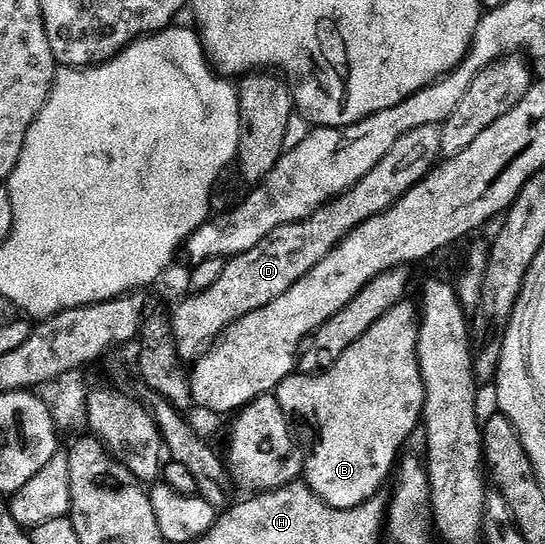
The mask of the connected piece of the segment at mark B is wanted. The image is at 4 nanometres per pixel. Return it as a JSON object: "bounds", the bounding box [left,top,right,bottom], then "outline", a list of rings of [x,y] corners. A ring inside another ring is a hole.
{"bounds":[276,325,426,510],"outline":[[[376,325],[364,332],[331,370],[313,376],[295,372],[276,391],[287,416],[303,418],[318,430],[318,443],[304,462],[304,481],[321,502],[337,510],[362,506],[385,482],[387,485],[403,453],[402,445],[423,421],[426,389],[418,373],[418,359],[398,350],[397,336],[382,334],[382,329]]]}

